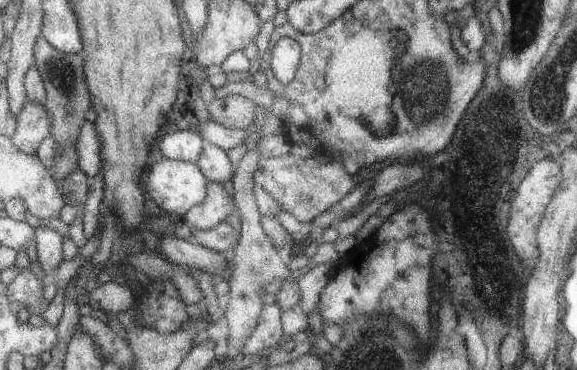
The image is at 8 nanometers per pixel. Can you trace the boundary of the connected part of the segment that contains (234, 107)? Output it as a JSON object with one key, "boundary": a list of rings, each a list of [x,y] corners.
{"boundary":[[[227,95],[205,105],[205,117],[227,129],[247,129],[253,123],[255,105],[241,95]]]}

